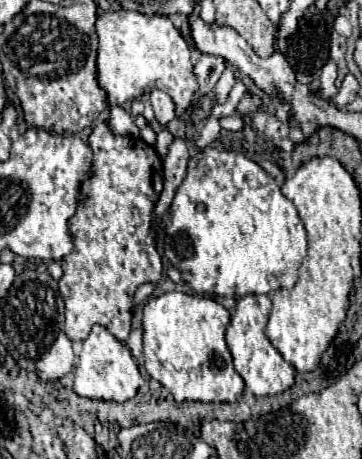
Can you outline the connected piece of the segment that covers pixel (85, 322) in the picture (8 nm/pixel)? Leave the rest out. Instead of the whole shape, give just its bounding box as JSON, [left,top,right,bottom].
[58,122,162,340]

